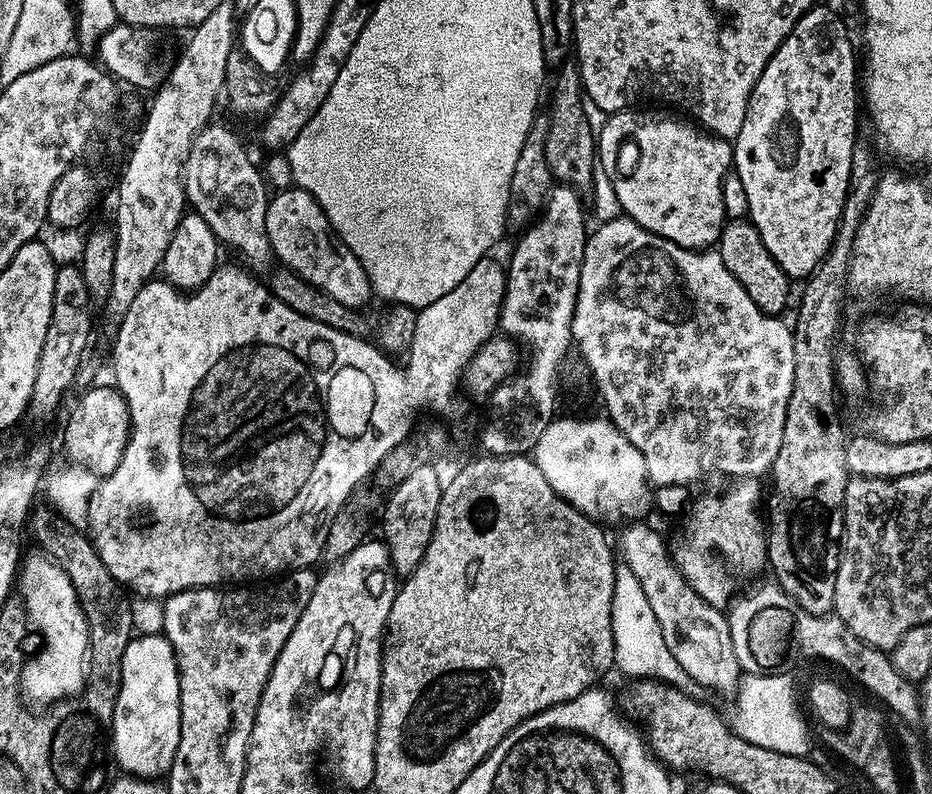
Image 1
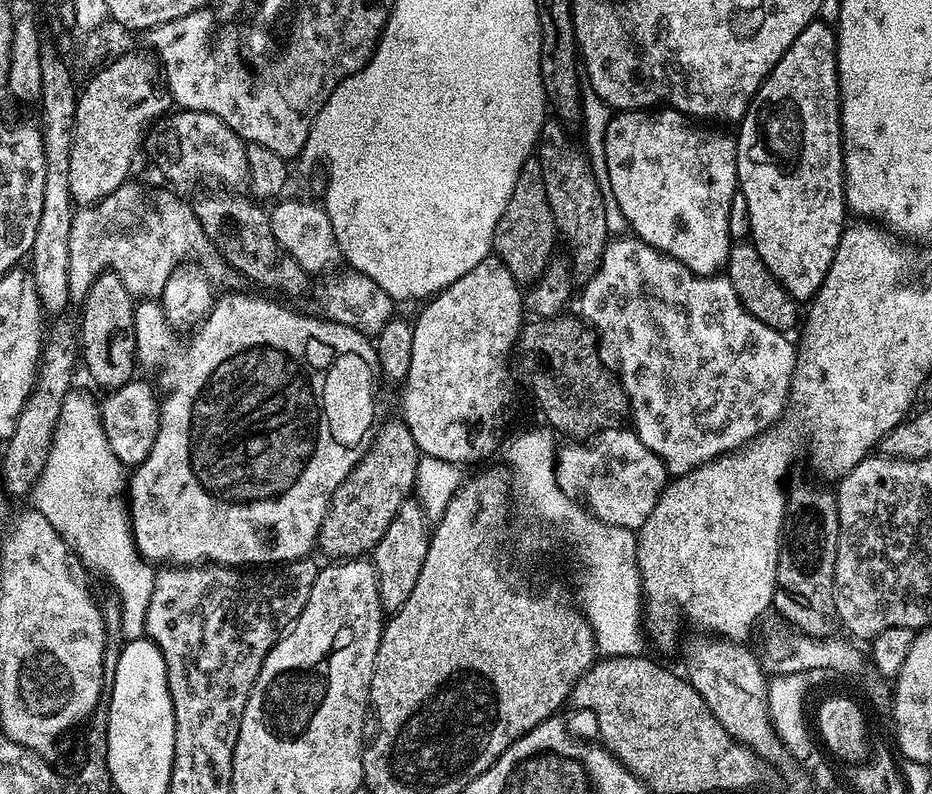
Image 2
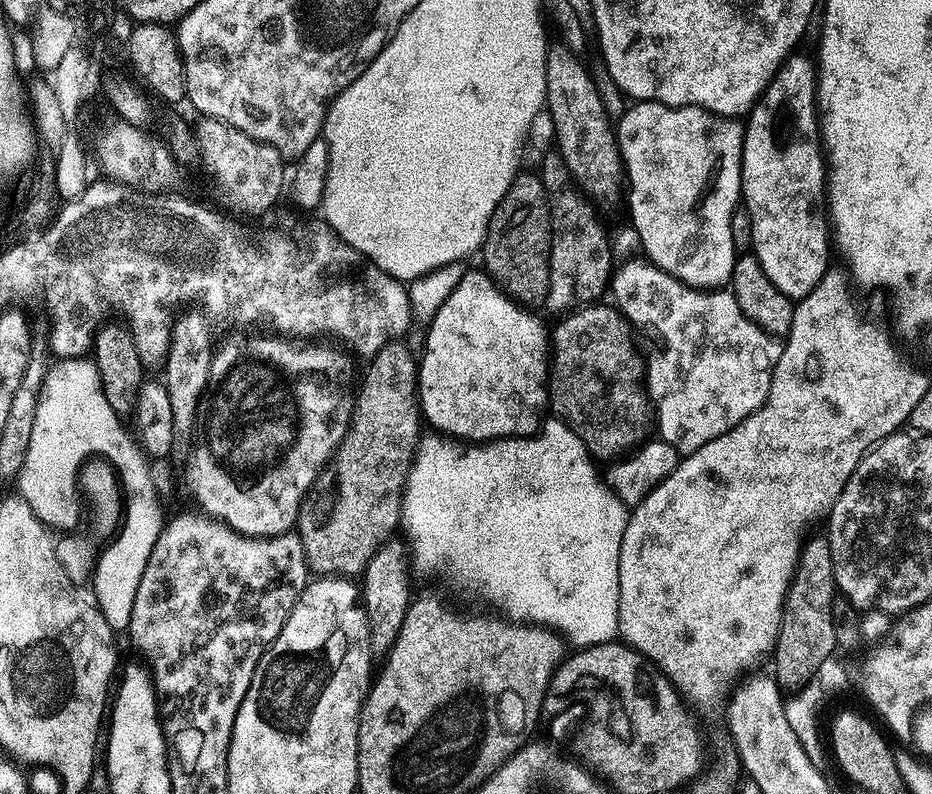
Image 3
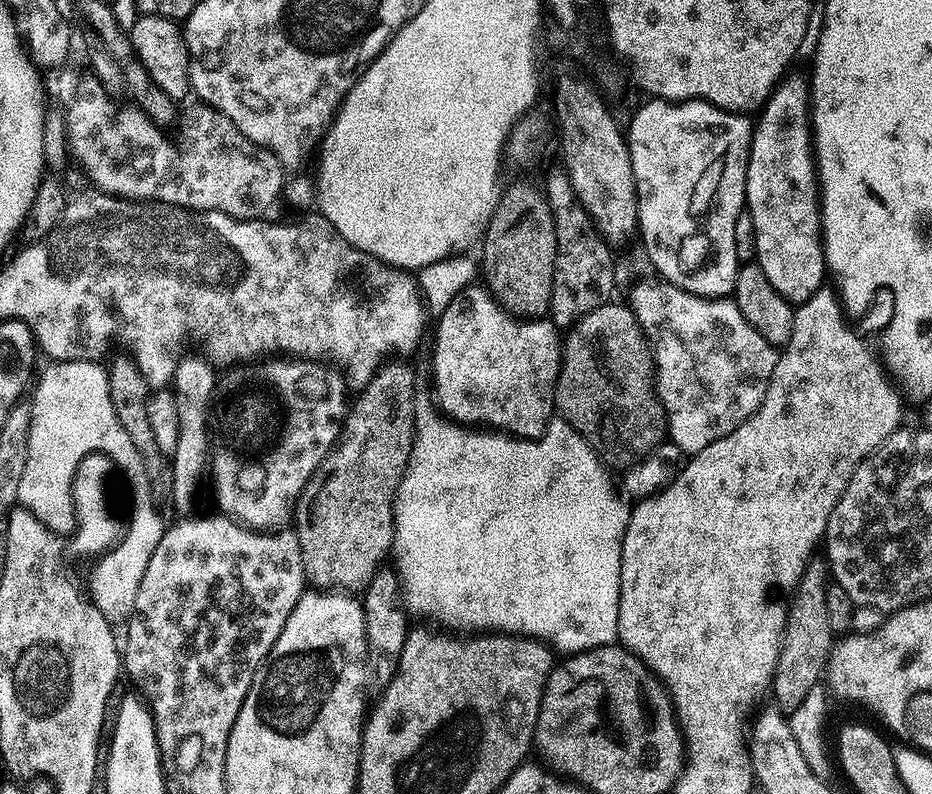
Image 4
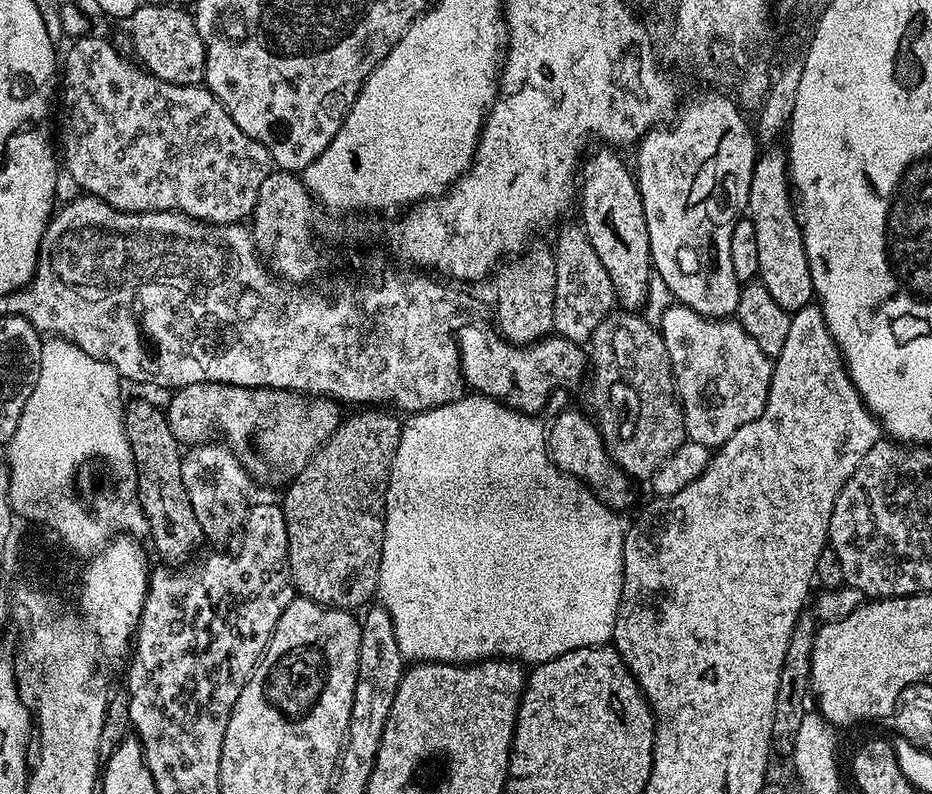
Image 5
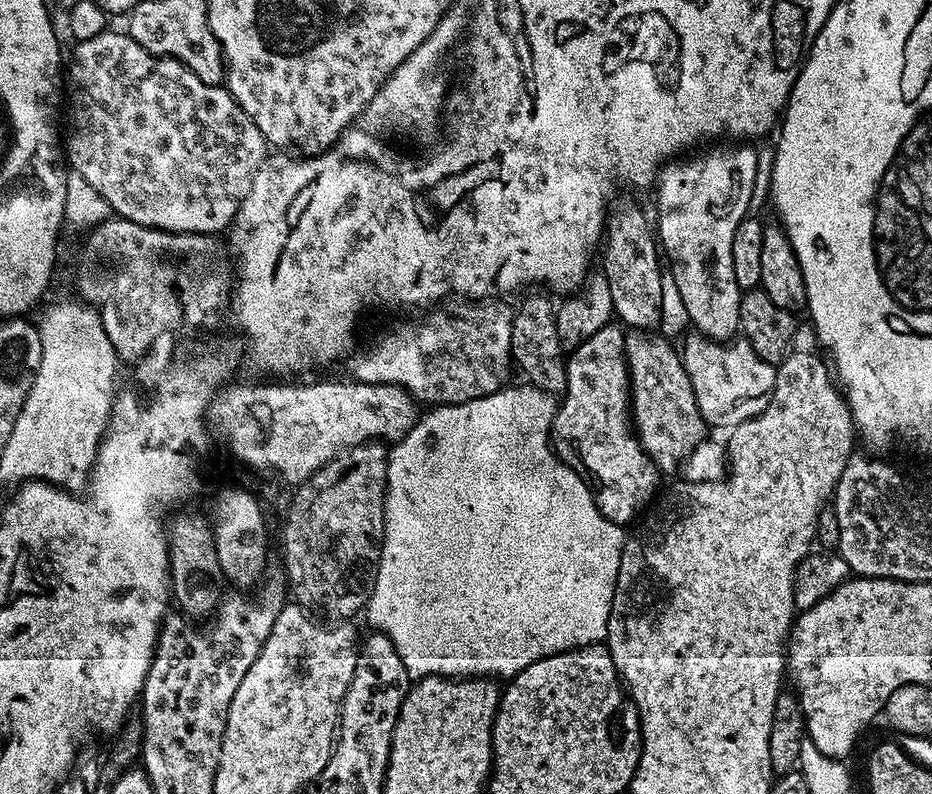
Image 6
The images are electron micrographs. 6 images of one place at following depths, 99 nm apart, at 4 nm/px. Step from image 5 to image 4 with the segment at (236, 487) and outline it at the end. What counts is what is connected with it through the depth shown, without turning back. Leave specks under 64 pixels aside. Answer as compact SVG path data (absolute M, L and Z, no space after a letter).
M199 354L185 355L172 376L176 405L180 408L178 446L170 454L172 460L172 504L180 514L188 514L196 500L200 479L206 476L206 457L210 452L210 409L218 388L218 372Z

